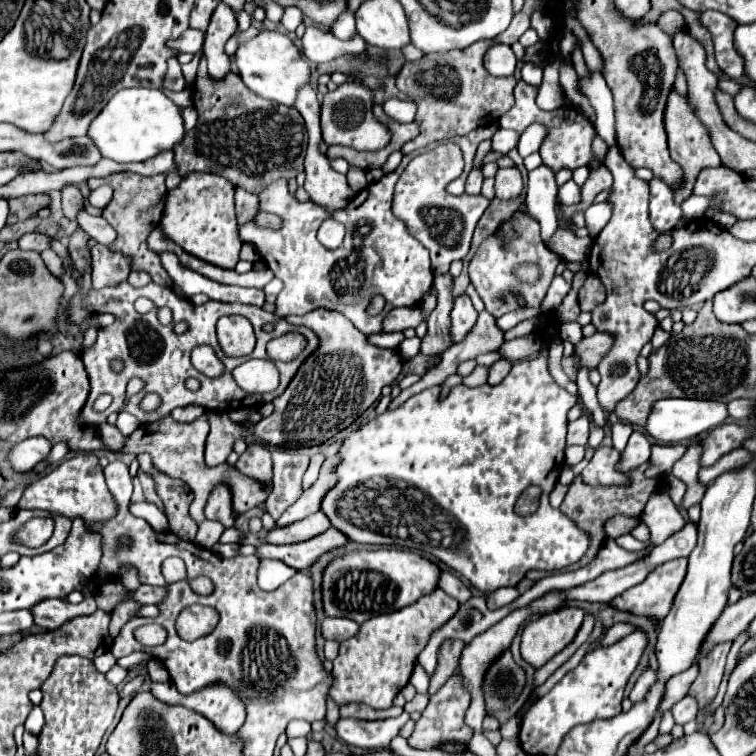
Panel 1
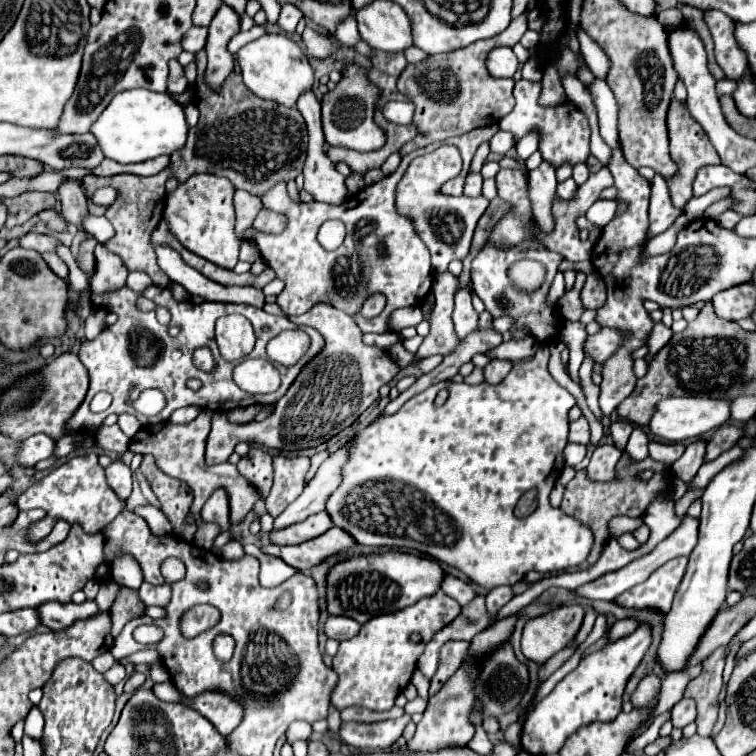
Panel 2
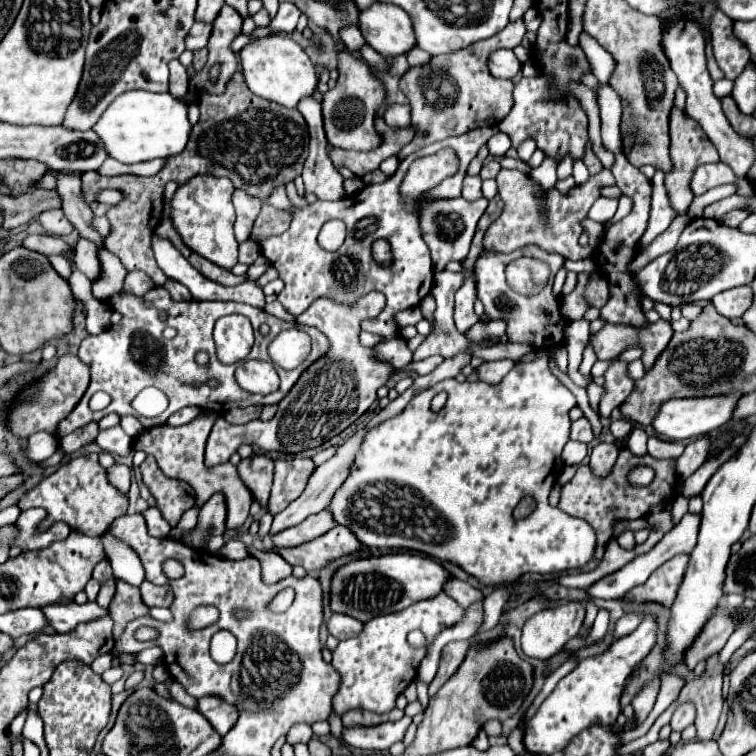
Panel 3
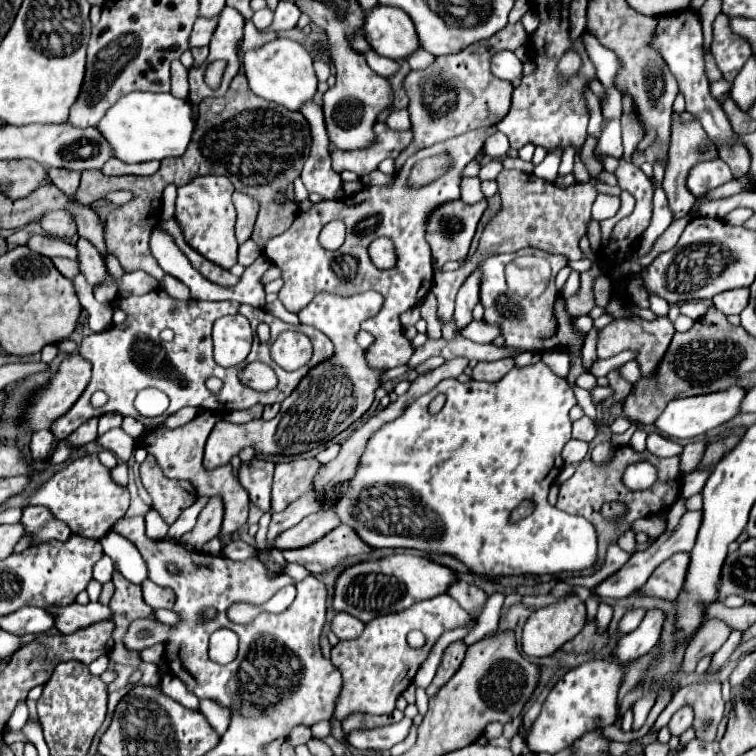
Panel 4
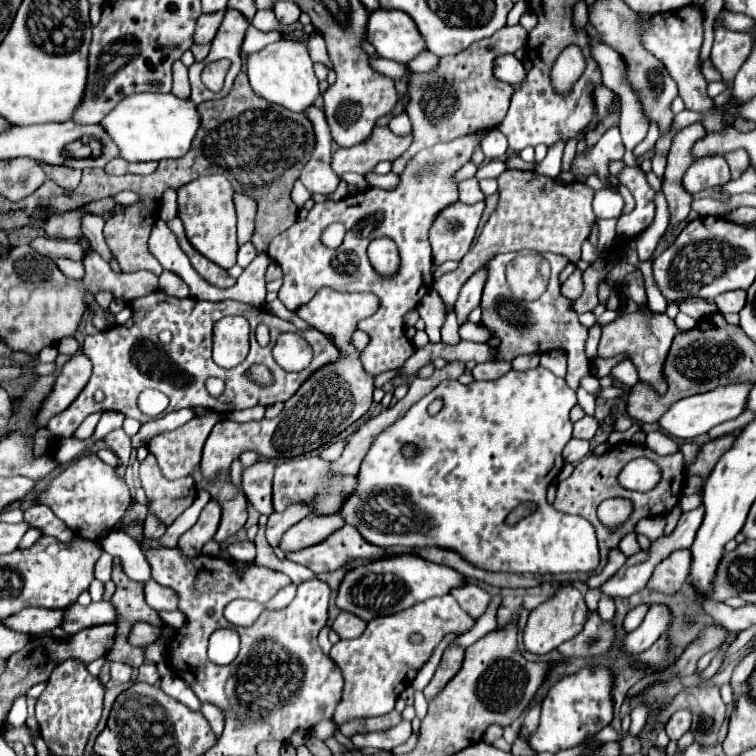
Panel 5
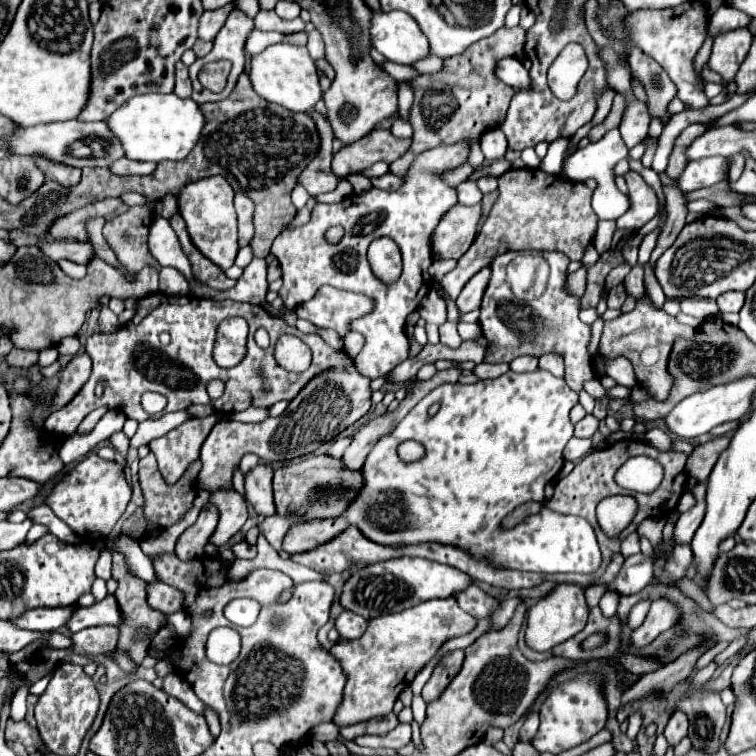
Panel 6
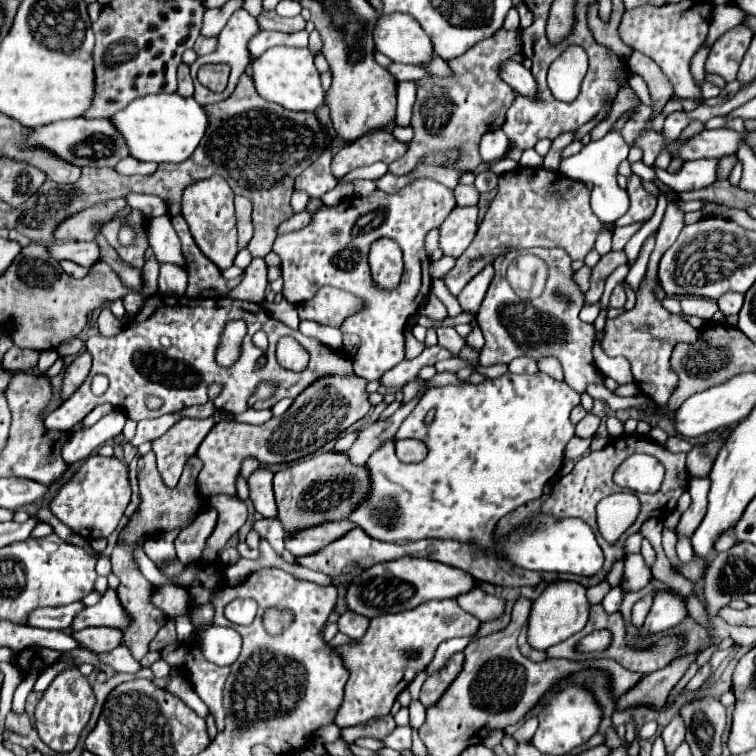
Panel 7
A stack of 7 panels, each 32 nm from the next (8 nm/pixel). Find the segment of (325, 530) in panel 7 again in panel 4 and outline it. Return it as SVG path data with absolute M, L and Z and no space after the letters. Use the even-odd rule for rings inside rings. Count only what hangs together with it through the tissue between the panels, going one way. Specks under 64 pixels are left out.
M320 510L312 516L306 516L296 528L288 528L282 532L282 536L276 538L276 548L280 550L292 550L292 548L304 548L304 544L312 544L312 540L324 538L332 528L338 528L340 520L336 520L336 512Z

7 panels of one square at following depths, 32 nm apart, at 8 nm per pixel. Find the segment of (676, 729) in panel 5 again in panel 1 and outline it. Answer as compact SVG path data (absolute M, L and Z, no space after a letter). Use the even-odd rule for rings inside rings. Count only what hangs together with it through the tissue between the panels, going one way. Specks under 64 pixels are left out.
M684 696L674 708L672 708L672 716L674 716L674 722L684 726L686 722L694 720L698 714L698 706L696 706L696 700L692 696Z

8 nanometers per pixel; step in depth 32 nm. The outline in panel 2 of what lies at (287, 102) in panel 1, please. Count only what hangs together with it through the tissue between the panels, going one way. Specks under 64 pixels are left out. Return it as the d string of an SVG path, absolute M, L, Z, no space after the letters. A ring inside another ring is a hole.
M264 34L262 38L240 48L236 54L236 60L242 70L244 84L256 96L266 98L266 100L274 100L274 102L288 106L288 108L296 106L296 100L304 92L312 90L312 86L314 86L314 70L310 66L308 56L294 40L290 40L284 34Z

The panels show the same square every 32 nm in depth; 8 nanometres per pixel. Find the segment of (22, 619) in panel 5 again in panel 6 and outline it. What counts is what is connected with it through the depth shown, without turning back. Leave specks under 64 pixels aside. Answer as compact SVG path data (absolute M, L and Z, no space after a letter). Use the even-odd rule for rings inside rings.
M76 604L64 606L64 608L34 608L28 610L24 616L14 620L16 626L26 628L26 630L42 630L42 632L52 632L68 624L72 612L76 612Z

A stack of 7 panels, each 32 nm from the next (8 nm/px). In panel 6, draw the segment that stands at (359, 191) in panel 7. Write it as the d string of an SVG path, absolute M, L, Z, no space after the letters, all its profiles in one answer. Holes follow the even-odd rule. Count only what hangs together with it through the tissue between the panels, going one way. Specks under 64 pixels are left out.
M346 176L346 178L354 186L354 194L364 194L364 192L370 192L374 188L368 178L362 178L362 176Z

